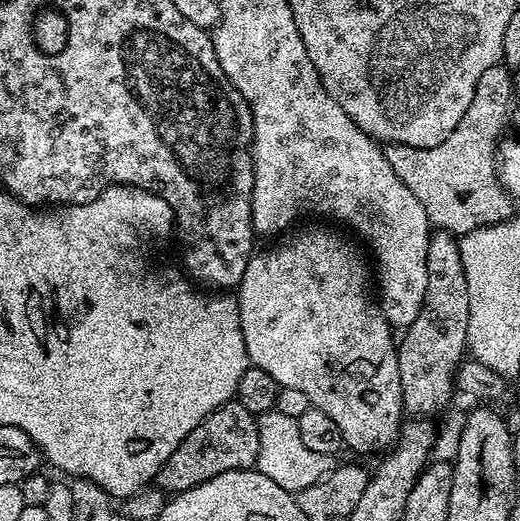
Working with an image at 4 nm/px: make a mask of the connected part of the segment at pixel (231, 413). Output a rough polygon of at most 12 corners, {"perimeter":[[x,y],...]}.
{"perimeter":[[235,399],[174,447],[154,485],[168,495],[253,468],[257,414]]}

